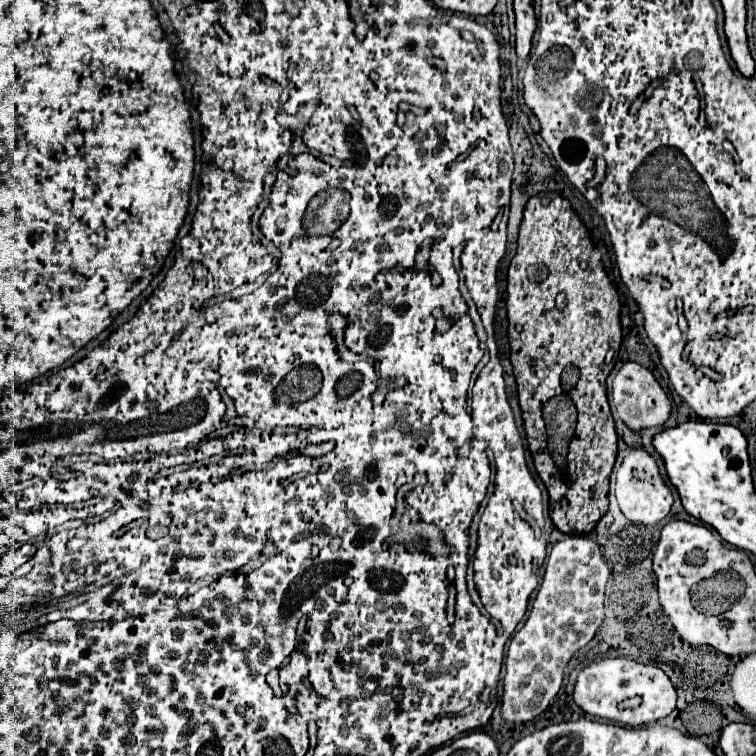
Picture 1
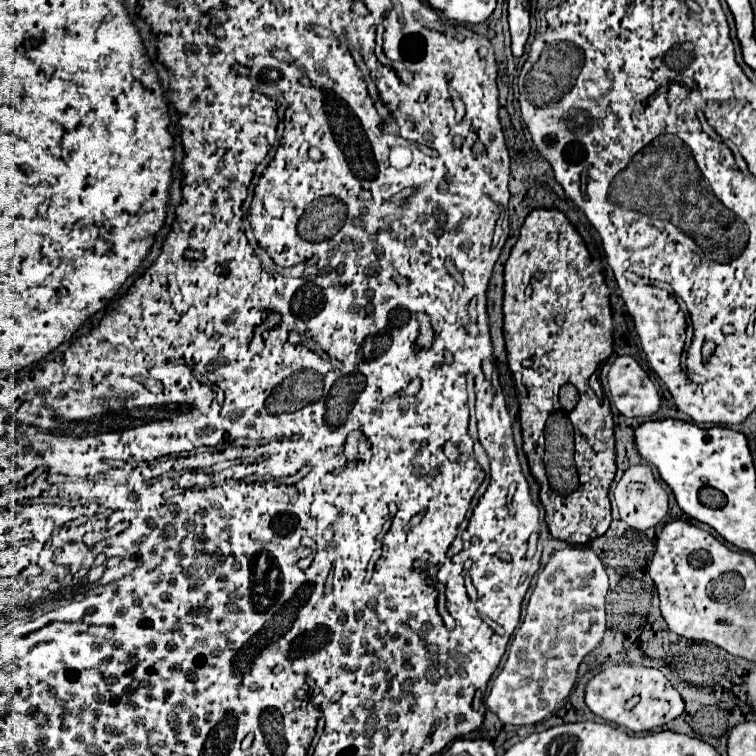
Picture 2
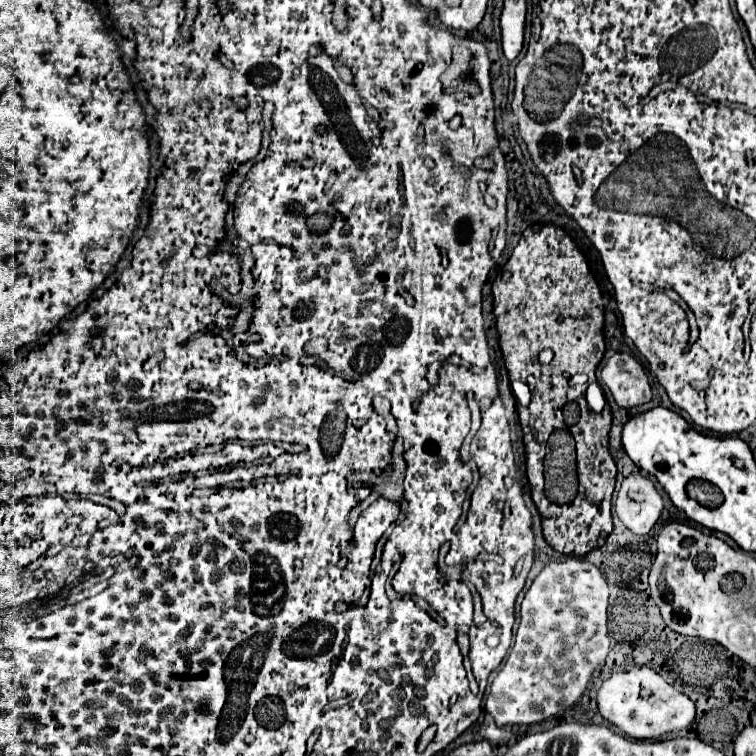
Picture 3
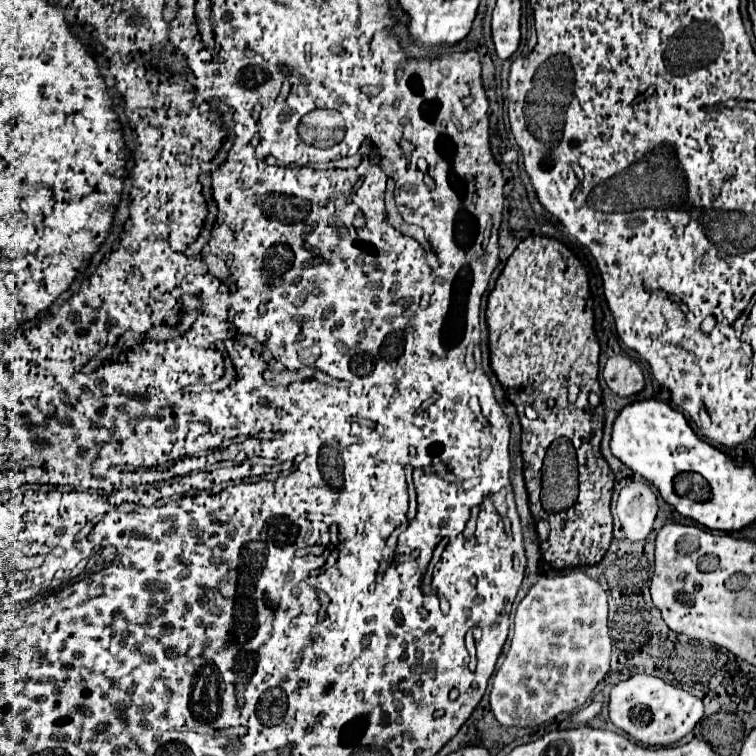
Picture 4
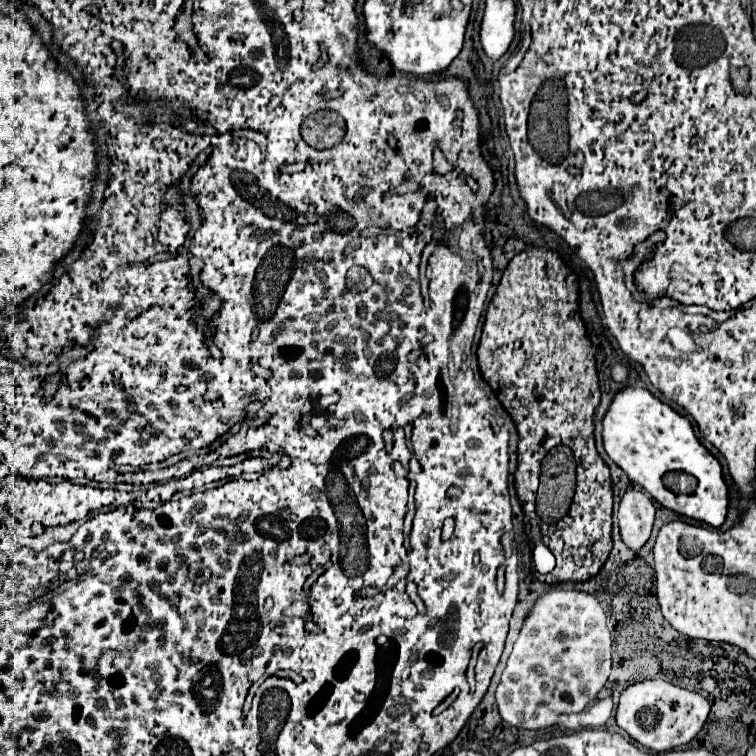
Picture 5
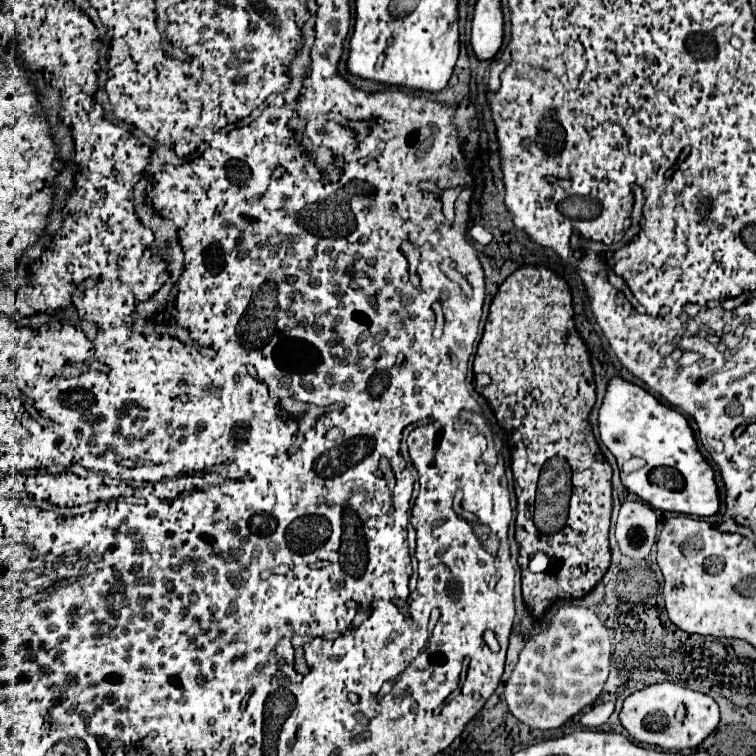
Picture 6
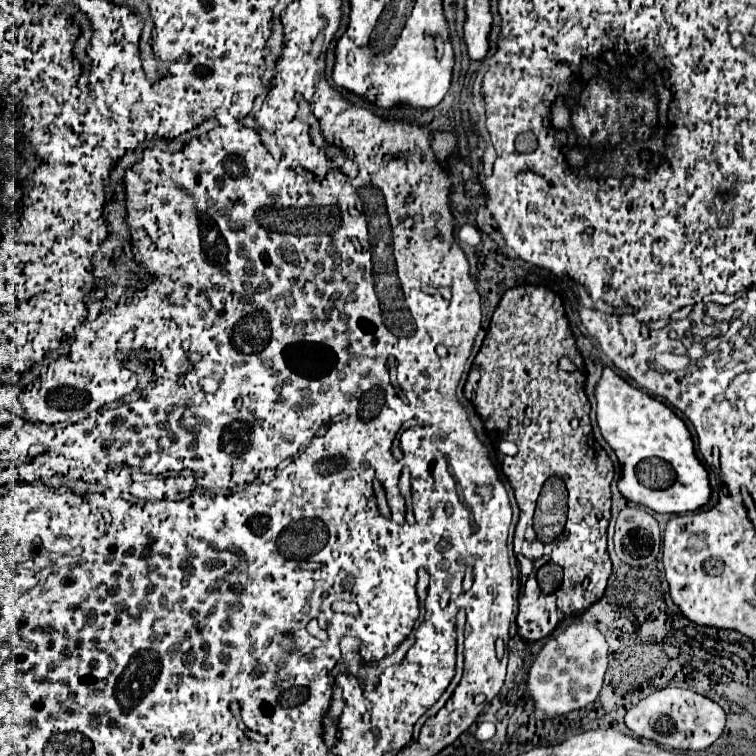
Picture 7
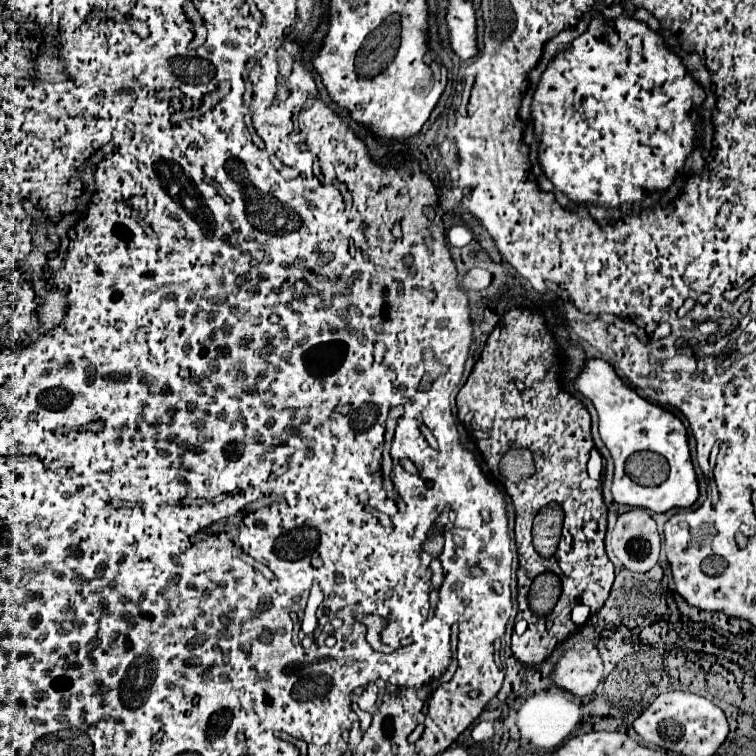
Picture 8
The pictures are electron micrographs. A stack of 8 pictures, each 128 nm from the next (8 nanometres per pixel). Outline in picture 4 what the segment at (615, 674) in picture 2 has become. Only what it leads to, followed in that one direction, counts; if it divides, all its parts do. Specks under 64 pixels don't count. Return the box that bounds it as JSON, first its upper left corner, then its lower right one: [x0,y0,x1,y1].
[610,674,704,746]

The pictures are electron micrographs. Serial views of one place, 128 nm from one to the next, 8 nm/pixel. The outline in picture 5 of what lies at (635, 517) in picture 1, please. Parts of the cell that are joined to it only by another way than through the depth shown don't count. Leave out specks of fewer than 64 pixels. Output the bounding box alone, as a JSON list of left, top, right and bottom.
[618,490,656,552]

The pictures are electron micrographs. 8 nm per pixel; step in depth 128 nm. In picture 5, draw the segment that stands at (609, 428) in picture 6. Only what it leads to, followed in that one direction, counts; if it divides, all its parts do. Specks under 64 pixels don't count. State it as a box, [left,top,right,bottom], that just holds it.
[602,386,728,528]

